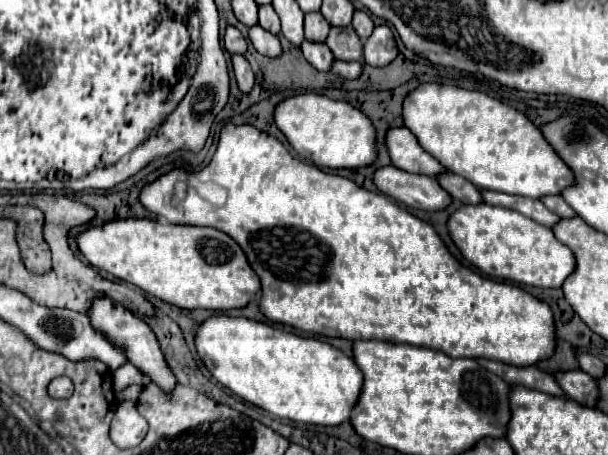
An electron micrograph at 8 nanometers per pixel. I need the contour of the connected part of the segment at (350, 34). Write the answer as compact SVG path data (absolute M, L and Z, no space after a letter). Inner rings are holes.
M332 27L326 45L340 61L360 61L362 41L352 27Z

